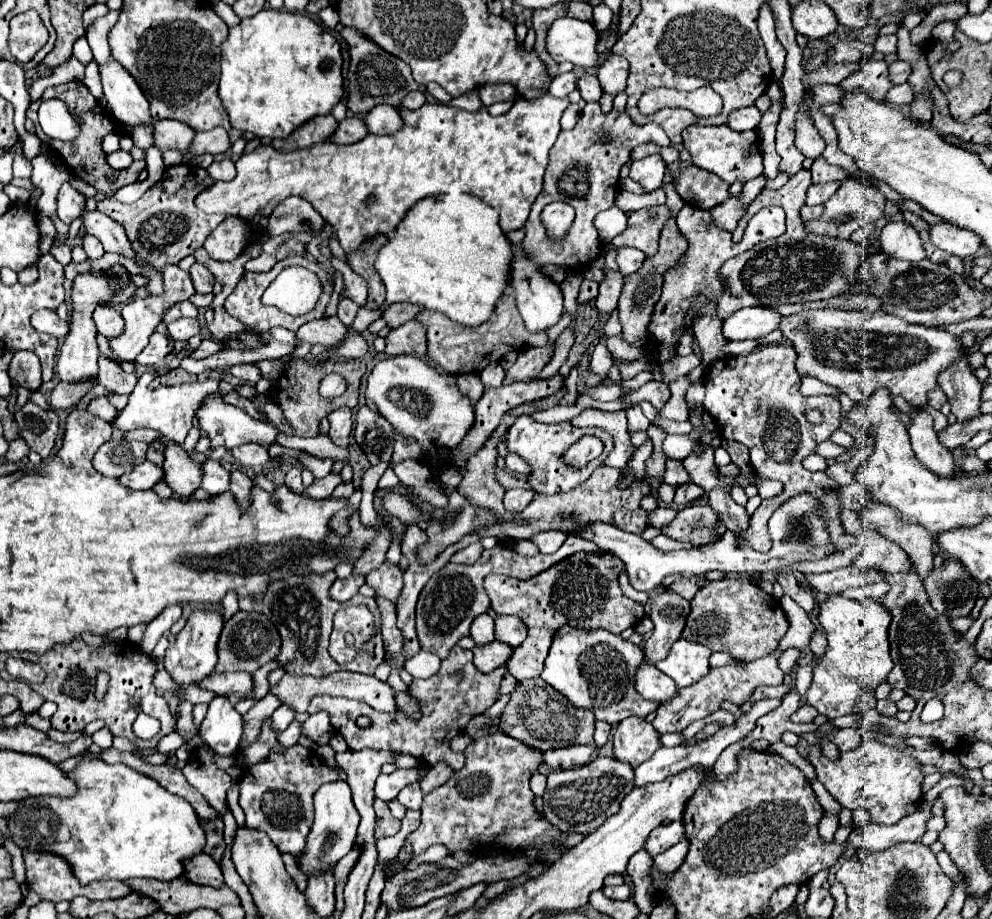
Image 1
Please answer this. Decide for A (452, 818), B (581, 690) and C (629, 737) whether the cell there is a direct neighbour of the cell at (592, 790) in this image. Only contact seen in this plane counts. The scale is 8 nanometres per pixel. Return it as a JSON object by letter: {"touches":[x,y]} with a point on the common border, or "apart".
{"A":{"touches":[557,827]},"B":"apart","C":{"touches":[624,761]}}

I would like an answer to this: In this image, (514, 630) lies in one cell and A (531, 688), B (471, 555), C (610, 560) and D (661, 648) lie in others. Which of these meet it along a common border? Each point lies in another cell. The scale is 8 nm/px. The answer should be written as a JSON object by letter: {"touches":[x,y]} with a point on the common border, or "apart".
{"A":"apart","B":"apart","C":{"touches":[523,623]},"D":"apart"}

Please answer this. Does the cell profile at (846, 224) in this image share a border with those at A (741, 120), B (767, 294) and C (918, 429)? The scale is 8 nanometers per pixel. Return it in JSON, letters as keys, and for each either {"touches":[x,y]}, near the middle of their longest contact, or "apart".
{"A":"apart","B":{"touches":[824,234]},"C":"apart"}

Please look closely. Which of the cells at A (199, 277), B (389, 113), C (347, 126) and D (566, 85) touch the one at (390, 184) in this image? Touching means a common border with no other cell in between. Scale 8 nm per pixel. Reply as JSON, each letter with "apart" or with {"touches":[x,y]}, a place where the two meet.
{"A":"apart","B":{"touches":[397,130]},"C":{"touches":[350,143]},"D":{"touches":[555,96]}}

